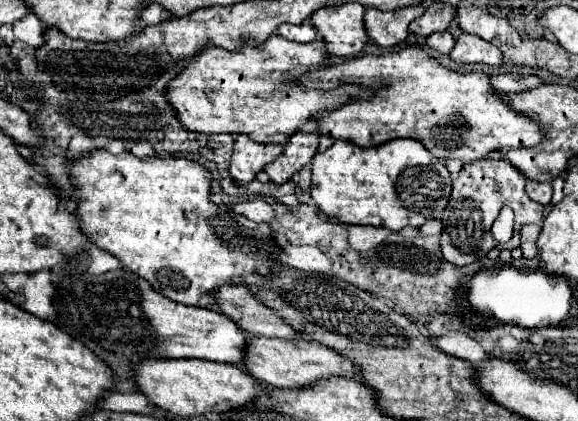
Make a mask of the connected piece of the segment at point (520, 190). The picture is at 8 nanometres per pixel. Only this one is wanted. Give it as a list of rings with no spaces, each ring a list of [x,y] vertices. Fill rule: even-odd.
[[[483,159],[463,165],[457,179],[453,179],[453,193],[443,213],[443,233],[441,249],[445,261],[453,265],[469,265],[481,261],[491,249],[515,249],[519,247],[521,229],[529,223],[539,223],[543,219],[543,205],[531,201],[525,193],[525,175],[515,171],[515,167],[505,159]],[[507,205],[515,211],[515,235],[509,243],[501,245],[491,235],[491,225],[497,219],[501,207]]]

